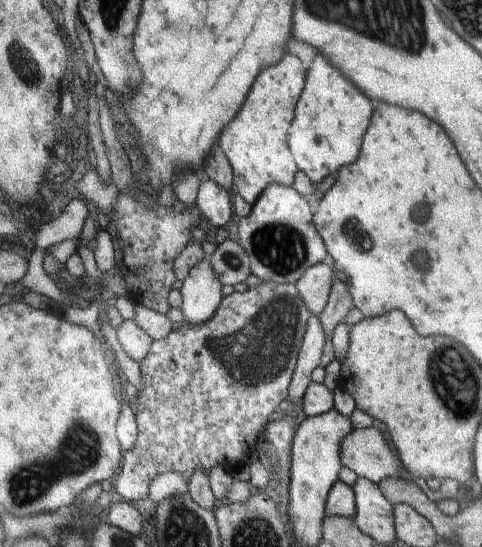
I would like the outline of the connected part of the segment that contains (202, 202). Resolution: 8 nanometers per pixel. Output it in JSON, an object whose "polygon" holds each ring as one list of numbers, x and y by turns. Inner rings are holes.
{"polygon":[[207,178,201,183,197,204,203,213,202,217,205,217,212,227,226,227,234,220,236,213,232,193,233,191,228,191]]}

